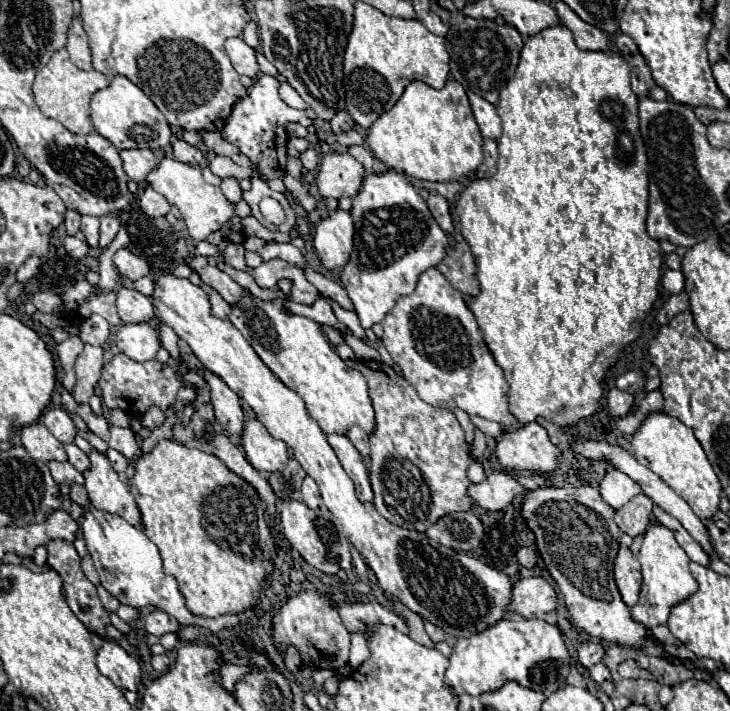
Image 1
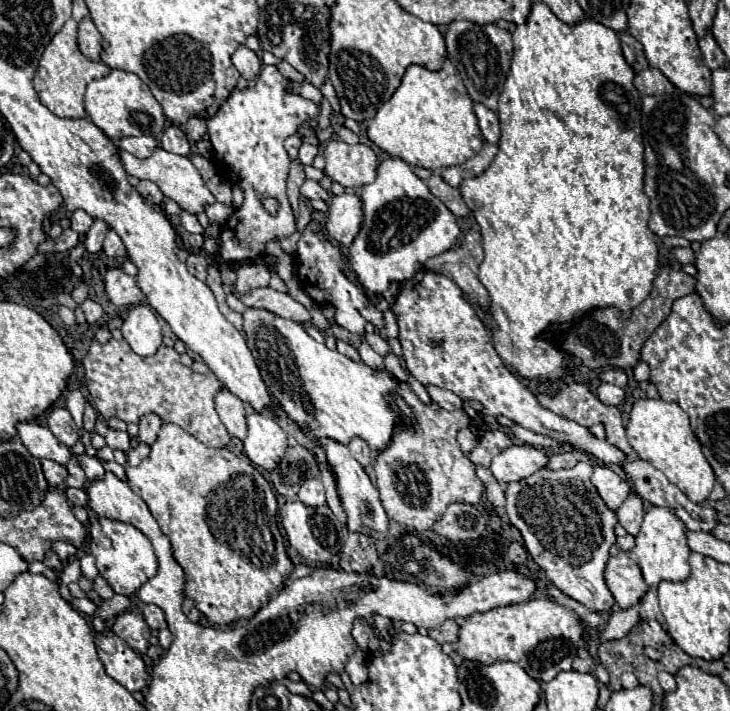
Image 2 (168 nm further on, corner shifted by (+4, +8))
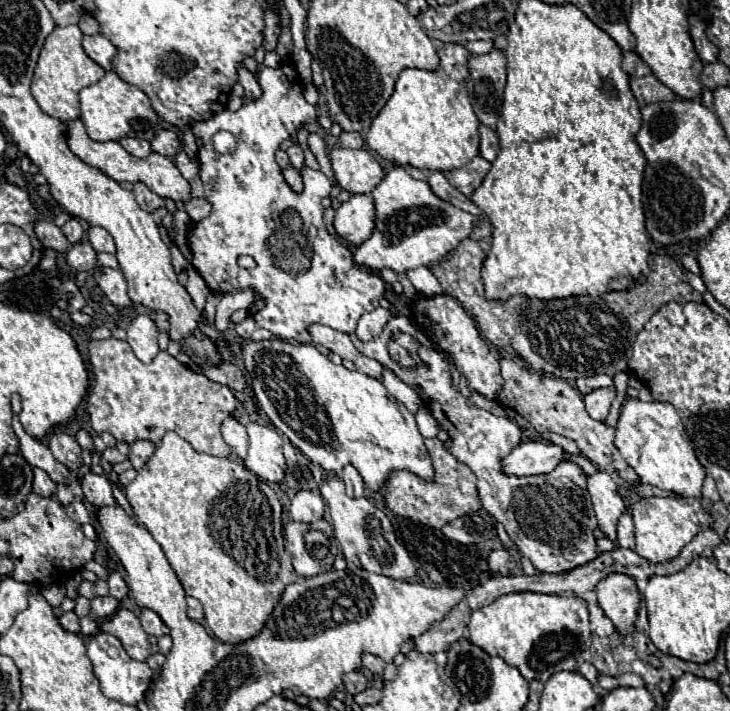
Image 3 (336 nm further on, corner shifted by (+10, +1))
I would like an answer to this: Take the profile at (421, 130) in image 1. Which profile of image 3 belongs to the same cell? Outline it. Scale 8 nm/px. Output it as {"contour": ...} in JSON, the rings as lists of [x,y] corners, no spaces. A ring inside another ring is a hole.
{"contour":[[[446,44],[438,51],[438,70],[424,72],[408,68],[396,80],[394,94],[374,118],[366,144],[382,158],[396,164],[410,164],[420,170],[448,172],[478,156],[478,118],[470,106],[464,78],[468,76],[468,50],[460,44]]]}

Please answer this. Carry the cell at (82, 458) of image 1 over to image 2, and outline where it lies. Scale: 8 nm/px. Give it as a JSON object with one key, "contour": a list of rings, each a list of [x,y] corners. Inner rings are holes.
{"contour":[[[84,453],[84,455],[78,459],[78,463],[80,463],[80,467],[84,469],[84,473],[86,473],[88,481],[98,481],[98,479],[104,479],[106,471],[104,471],[102,463],[100,463],[96,457],[90,457],[90,455],[86,455],[86,453]]]}

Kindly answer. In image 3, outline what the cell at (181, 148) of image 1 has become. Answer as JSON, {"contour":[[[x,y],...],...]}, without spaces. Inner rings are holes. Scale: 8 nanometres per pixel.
{"contour":[[[160,130],[156,134],[156,138],[152,140],[152,150],[156,154],[174,158],[178,154],[178,150],[180,150],[180,140],[178,140],[178,136],[172,130]]]}

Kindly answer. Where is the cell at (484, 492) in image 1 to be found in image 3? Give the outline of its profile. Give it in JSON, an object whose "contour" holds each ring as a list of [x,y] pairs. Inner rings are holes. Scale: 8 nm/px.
{"contour":[[[526,440],[502,460],[502,474],[508,476],[534,476],[552,472],[564,450],[544,440]]]}

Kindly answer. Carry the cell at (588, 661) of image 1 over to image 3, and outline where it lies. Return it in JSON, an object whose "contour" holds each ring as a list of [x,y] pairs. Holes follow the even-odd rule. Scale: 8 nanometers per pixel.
{"contour":[[[642,498],[632,506],[632,518],[636,526],[636,548],[638,556],[652,564],[674,560],[680,550],[700,532],[700,522],[712,522],[712,516],[702,508],[696,498]]]}

